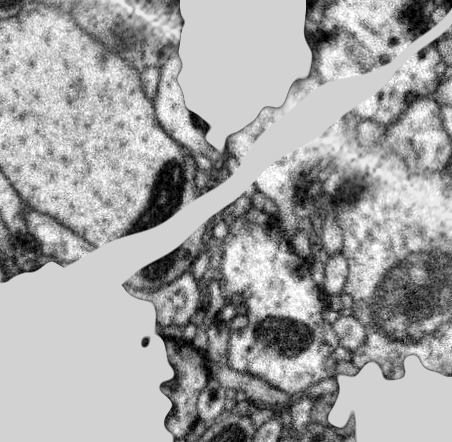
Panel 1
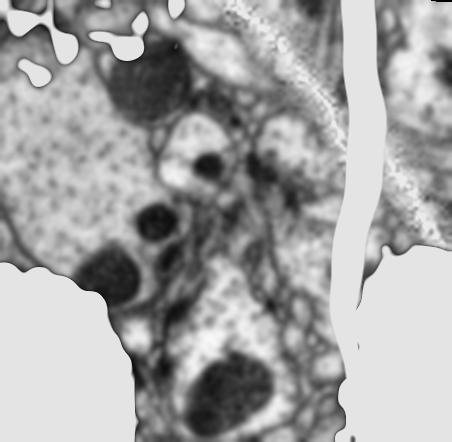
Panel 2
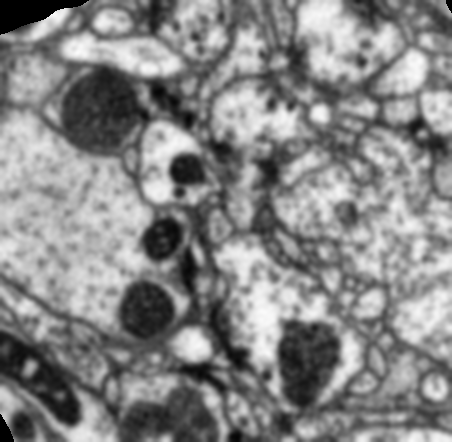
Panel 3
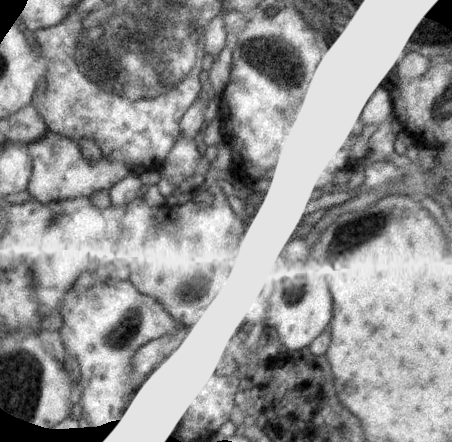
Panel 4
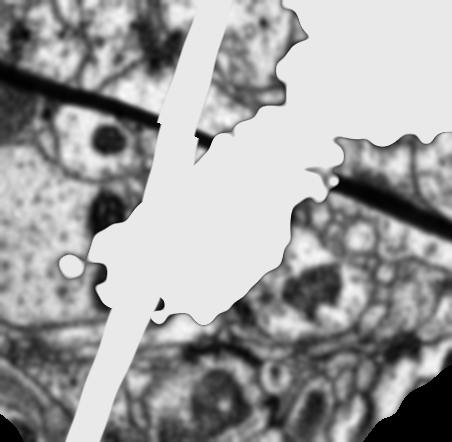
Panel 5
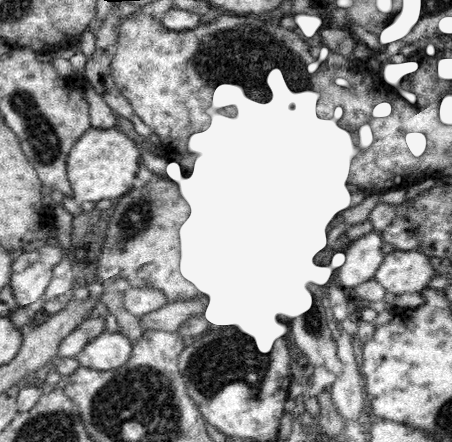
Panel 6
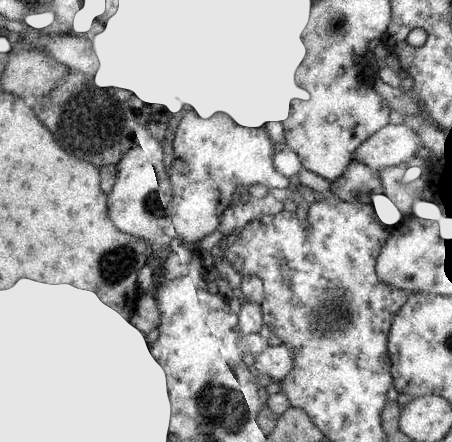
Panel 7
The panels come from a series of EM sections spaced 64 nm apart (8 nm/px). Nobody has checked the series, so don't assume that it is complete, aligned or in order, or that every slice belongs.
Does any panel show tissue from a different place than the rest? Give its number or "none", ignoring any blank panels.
6

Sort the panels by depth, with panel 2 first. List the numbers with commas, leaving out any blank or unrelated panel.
2, 3, 7, 5, 1, 4

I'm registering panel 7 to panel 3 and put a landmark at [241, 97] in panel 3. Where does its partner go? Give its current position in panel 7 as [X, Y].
[216, 122]

